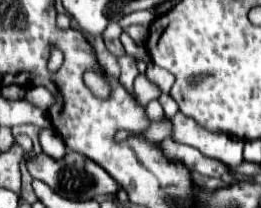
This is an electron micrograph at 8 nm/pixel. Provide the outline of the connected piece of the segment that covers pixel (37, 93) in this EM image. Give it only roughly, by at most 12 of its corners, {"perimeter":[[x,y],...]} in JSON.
{"perimeter":[[32,88],[26,100],[48,110],[54,104],[54,94],[46,88]]}

